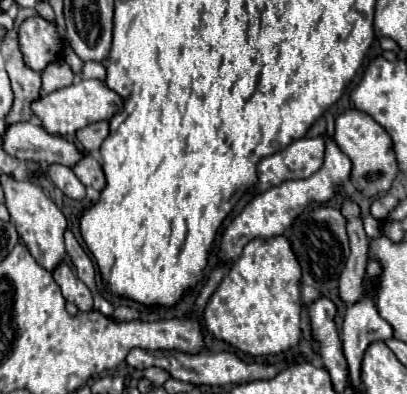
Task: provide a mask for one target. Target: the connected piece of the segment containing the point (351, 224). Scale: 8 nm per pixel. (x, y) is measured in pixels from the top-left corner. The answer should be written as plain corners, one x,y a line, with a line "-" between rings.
344,200
340,208
342,216
346,218
346,228
350,236
350,256
346,268
340,276
340,298
346,304
354,304
362,298
362,276
368,262
368,236
364,232
360,206
352,200

